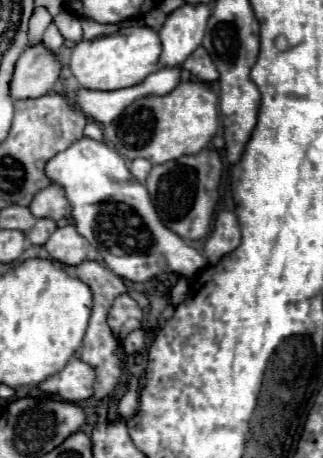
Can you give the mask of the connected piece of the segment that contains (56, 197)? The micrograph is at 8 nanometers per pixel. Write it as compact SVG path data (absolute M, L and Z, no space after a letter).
M48 185L46 189L34 195L28 209L36 219L48 217L48 219L60 221L62 217L68 215L68 201L64 199L64 191L60 191L60 187Z

